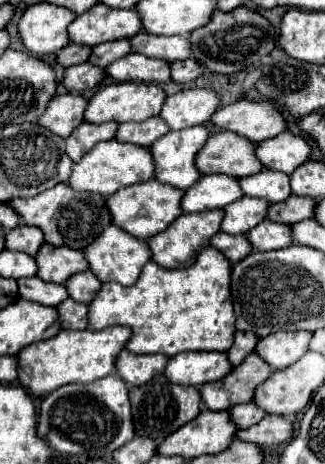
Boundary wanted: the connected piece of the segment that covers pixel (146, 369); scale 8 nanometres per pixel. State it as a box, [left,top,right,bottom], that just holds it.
[114,351,166,385]

